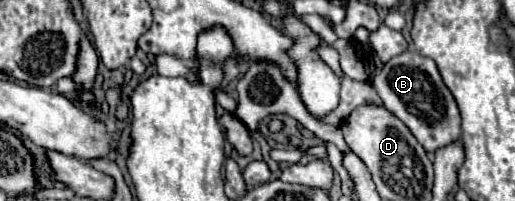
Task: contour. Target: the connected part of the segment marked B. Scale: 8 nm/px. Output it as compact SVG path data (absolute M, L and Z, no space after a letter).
M403 52L391 58L381 74L373 76L373 86L379 92L383 106L397 114L397 118L401 118L405 126L409 126L411 134L427 152L435 152L437 148L443 148L459 138L461 118L455 98L443 84L437 64L431 58L425 58L417 52Z

